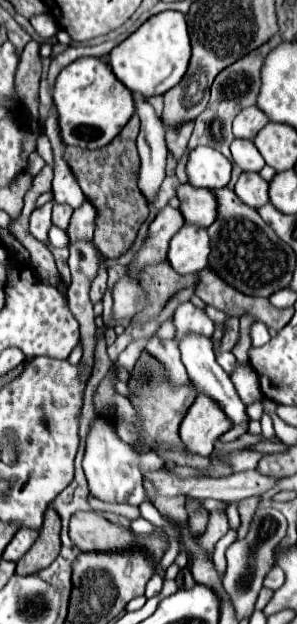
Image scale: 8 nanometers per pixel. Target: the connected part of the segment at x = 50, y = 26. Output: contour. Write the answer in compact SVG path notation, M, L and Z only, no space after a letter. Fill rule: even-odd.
M34 16L32 18L32 26L36 28L40 40L50 40L56 32L58 32L58 22L54 20L54 16Z

